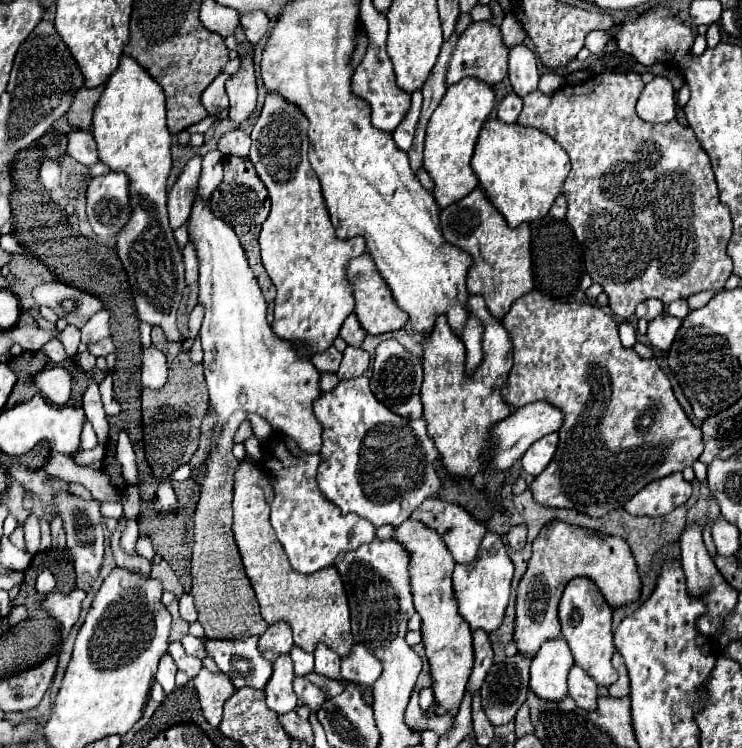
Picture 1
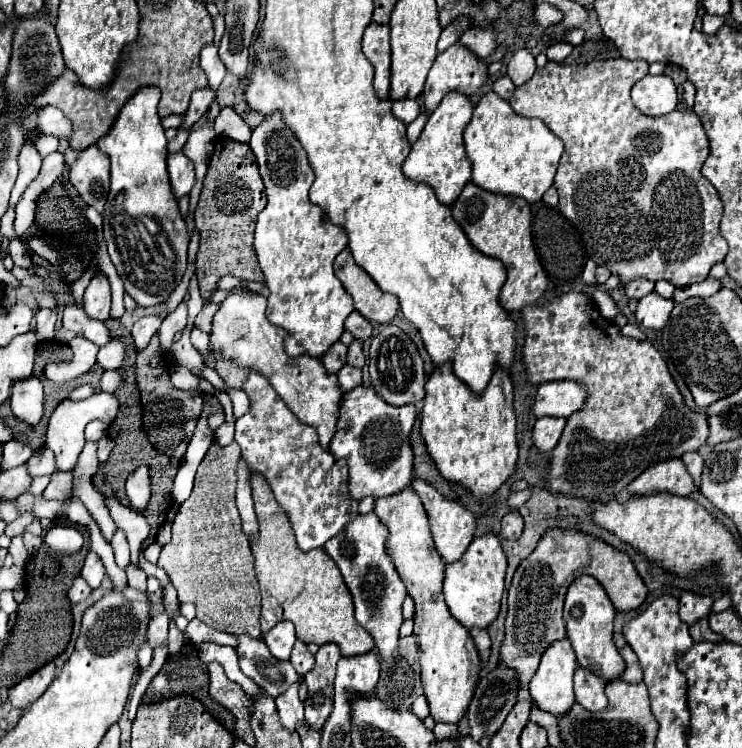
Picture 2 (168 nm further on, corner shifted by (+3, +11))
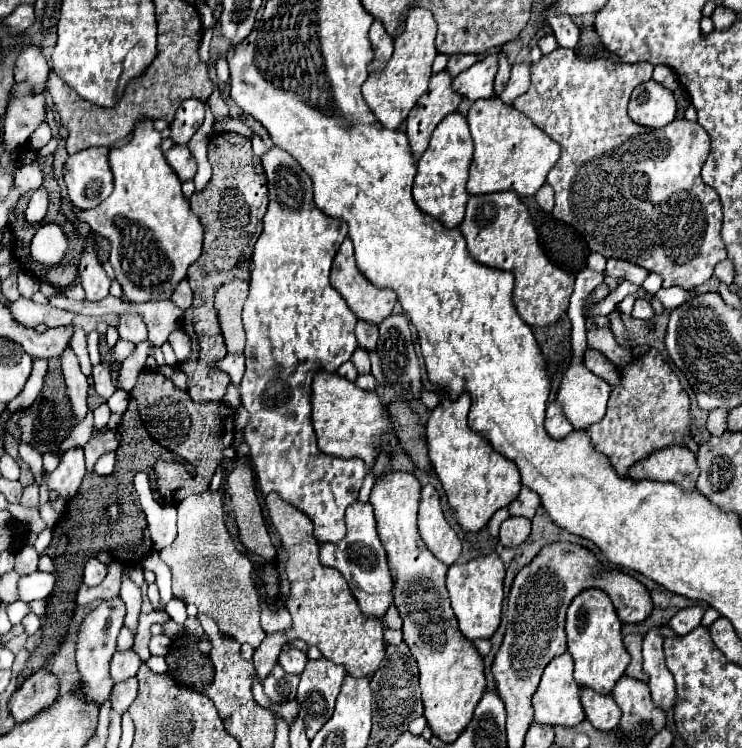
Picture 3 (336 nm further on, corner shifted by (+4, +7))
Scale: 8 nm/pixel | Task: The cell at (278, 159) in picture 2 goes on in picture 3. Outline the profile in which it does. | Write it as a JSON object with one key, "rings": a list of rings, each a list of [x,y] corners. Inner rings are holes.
{"rings":[[[272,147],[262,155],[262,167],[268,179],[270,205],[264,215],[264,229],[258,237],[252,253],[252,277],[250,295],[244,305],[242,321],[246,329],[246,373],[240,381],[242,407],[248,411],[248,423],[244,427],[244,441],[250,447],[250,461],[256,473],[260,491],[266,495],[278,491],[284,501],[304,511],[314,525],[314,539],[318,543],[336,543],[346,535],[344,511],[356,503],[364,477],[368,475],[366,463],[358,457],[336,459],[322,453],[316,445],[316,433],[310,421],[310,385],[314,373],[324,367],[332,373],[350,359],[358,347],[354,337],[356,315],[348,309],[342,295],[330,285],[332,259],[348,237],[348,225],[326,217],[312,201],[312,181],[300,163],[284,149]]]}

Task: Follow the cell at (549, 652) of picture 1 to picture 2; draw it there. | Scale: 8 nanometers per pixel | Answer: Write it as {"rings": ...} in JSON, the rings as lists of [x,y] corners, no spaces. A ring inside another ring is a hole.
{"rings":[[[569,639],[551,645],[543,657],[537,673],[529,683],[533,701],[541,711],[561,717],[575,703],[573,695],[573,673],[577,659]]]}

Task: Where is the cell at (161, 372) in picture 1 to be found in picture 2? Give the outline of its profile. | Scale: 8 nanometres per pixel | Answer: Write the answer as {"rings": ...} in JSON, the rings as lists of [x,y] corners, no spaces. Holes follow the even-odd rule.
{"rings":[[[157,315],[141,317],[141,319],[137,319],[137,321],[133,323],[131,337],[133,337],[135,347],[137,347],[139,351],[149,345],[149,341],[151,341],[151,337],[157,333],[159,325],[161,325],[161,317],[157,317]]]}

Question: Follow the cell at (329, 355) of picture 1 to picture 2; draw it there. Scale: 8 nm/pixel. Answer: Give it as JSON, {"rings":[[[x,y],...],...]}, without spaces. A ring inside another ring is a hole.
{"rings":[[[343,343],[333,345],[321,361],[323,361],[323,365],[327,367],[329,373],[337,373],[347,363],[347,345],[343,345]]]}

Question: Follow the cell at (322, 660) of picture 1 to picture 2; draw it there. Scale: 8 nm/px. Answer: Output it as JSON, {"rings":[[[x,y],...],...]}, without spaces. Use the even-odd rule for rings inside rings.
{"rings":[[[335,643],[321,645],[315,655],[315,667],[305,675],[305,683],[309,687],[305,699],[305,719],[315,729],[323,727],[333,709],[333,679],[339,659],[341,653]]]}

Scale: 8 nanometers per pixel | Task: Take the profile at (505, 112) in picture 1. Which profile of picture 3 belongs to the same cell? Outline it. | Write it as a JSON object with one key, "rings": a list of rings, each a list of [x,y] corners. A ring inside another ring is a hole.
{"rings":[[[500,53],[500,69],[496,73],[496,81],[494,81],[494,93],[500,95],[504,91],[504,87],[508,85],[508,77],[510,77],[510,65],[506,61],[506,55]]]}

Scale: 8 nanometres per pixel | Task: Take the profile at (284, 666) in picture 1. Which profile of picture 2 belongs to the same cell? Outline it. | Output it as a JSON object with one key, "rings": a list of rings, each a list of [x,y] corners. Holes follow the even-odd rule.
{"rings":[[[291,685],[283,695],[279,695],[279,697],[275,699],[279,717],[281,717],[281,725],[283,725],[285,729],[291,729],[291,731],[295,731],[297,725],[305,719],[305,717],[303,717],[303,703],[301,703],[301,699],[297,697],[297,687],[299,687],[299,685]]]}

